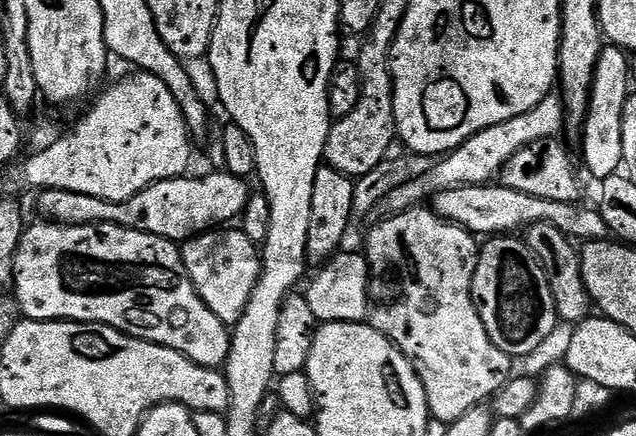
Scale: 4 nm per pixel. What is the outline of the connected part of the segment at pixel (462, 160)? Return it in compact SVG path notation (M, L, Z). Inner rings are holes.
M547 96L531 111L515 119L507 119L507 123L487 127L463 142L458 149L444 154L431 167L431 171L427 171L429 177L425 177L425 181L417 181L417 185L421 185L421 193L429 194L429 189L436 189L438 193L441 193L444 189L454 189L464 185L490 184L520 149L536 141L556 138L557 132L562 132L564 129L565 107L560 96Z

